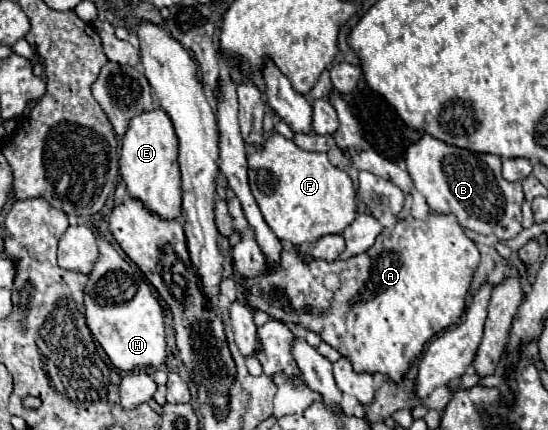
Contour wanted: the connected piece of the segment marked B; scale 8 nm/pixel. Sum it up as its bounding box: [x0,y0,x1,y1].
[406,134,522,240]

